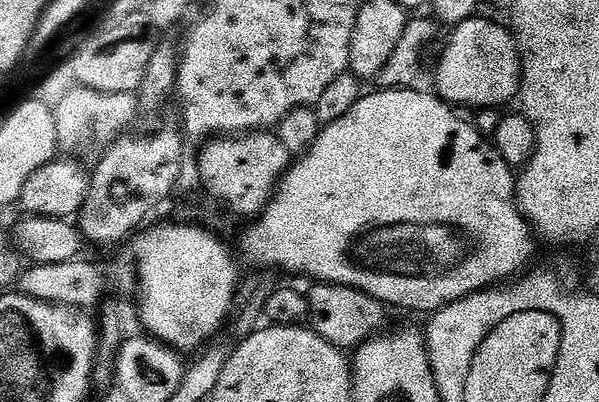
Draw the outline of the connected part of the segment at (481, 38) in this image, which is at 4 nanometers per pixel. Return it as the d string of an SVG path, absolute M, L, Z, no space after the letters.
M477 16L468 18L458 24L448 38L448 43L442 46L436 66L435 93L453 107L460 106L500 106L517 97L520 93L520 48L516 39L507 25L499 26L488 18Z

